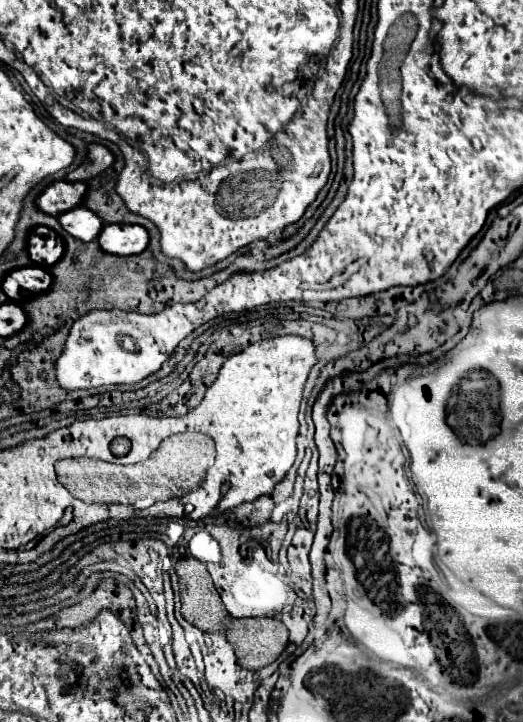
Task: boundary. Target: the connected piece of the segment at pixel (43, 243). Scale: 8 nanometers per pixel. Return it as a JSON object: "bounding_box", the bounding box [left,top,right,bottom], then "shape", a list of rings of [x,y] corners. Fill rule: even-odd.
{"bounding_box":[26,225,64,267],"shape":[[[38,225],[30,231],[28,241],[26,241],[26,249],[28,249],[30,259],[36,265],[52,267],[64,253],[64,241],[54,229]],[[56,237],[58,237],[58,245],[56,245]]]}

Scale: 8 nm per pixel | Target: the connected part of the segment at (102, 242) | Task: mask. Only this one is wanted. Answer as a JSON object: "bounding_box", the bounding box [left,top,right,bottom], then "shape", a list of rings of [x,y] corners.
{"bounding_box":[98,225,148,255],"shape":[[[106,225],[98,235],[98,245],[104,253],[136,255],[148,245],[148,231],[140,225]]]}

